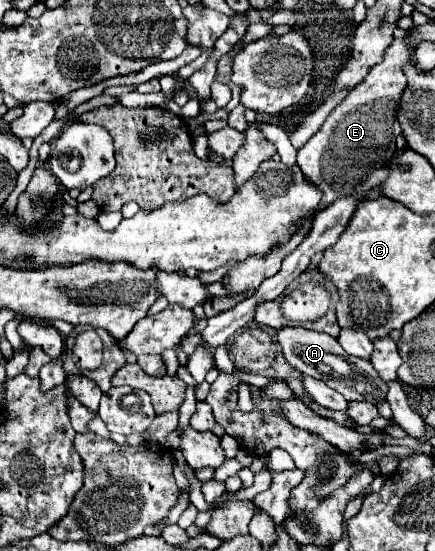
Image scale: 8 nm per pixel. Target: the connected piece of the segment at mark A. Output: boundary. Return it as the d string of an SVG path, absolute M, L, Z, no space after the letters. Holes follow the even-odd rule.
M283 326L277 330L277 342L281 346L281 352L285 356L285 360L295 368L301 370L303 374L313 374L313 378L323 380L329 388L337 390L339 394L343 394L347 400L367 400L367 402L379 402L385 400L387 394L387 384L379 378L379 374L375 372L375 368L371 366L371 362L349 356L337 342L337 338L325 334L325 332L315 332L315 330L307 330L301 326ZM343 360L349 362L349 370L345 368Z

